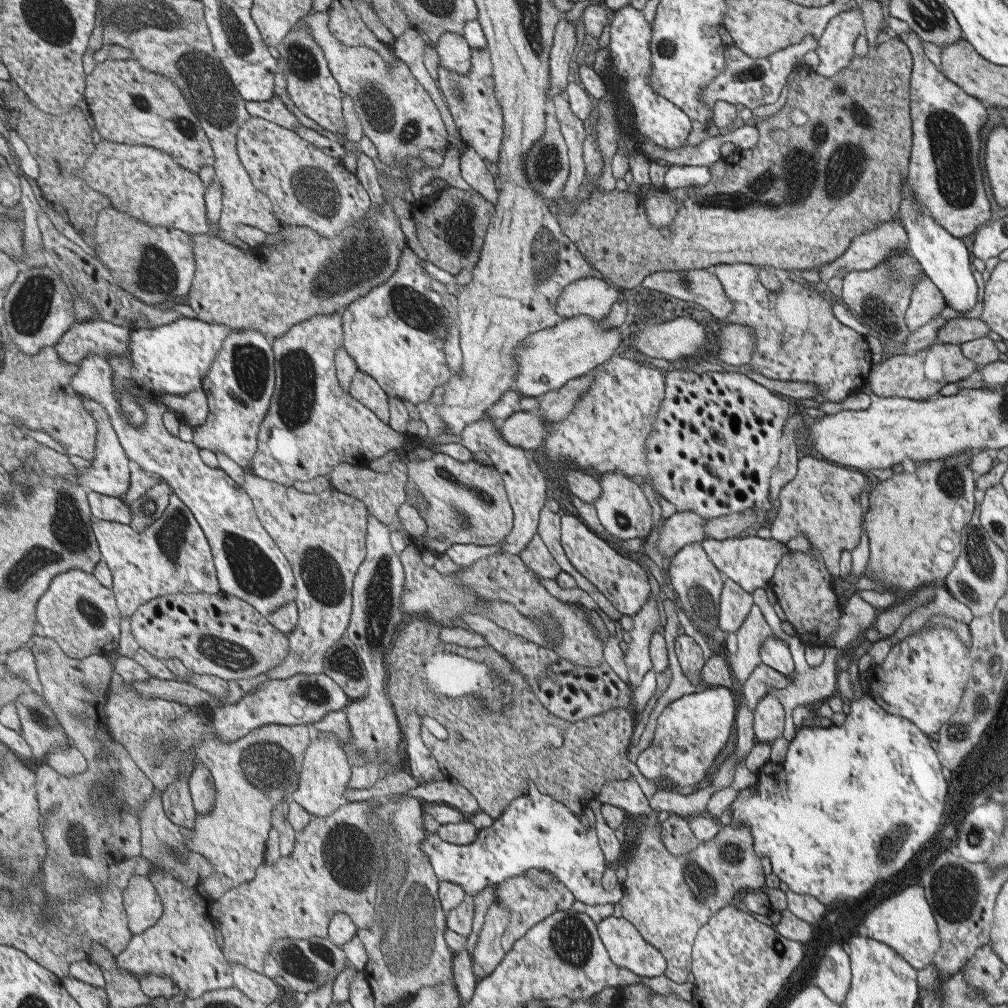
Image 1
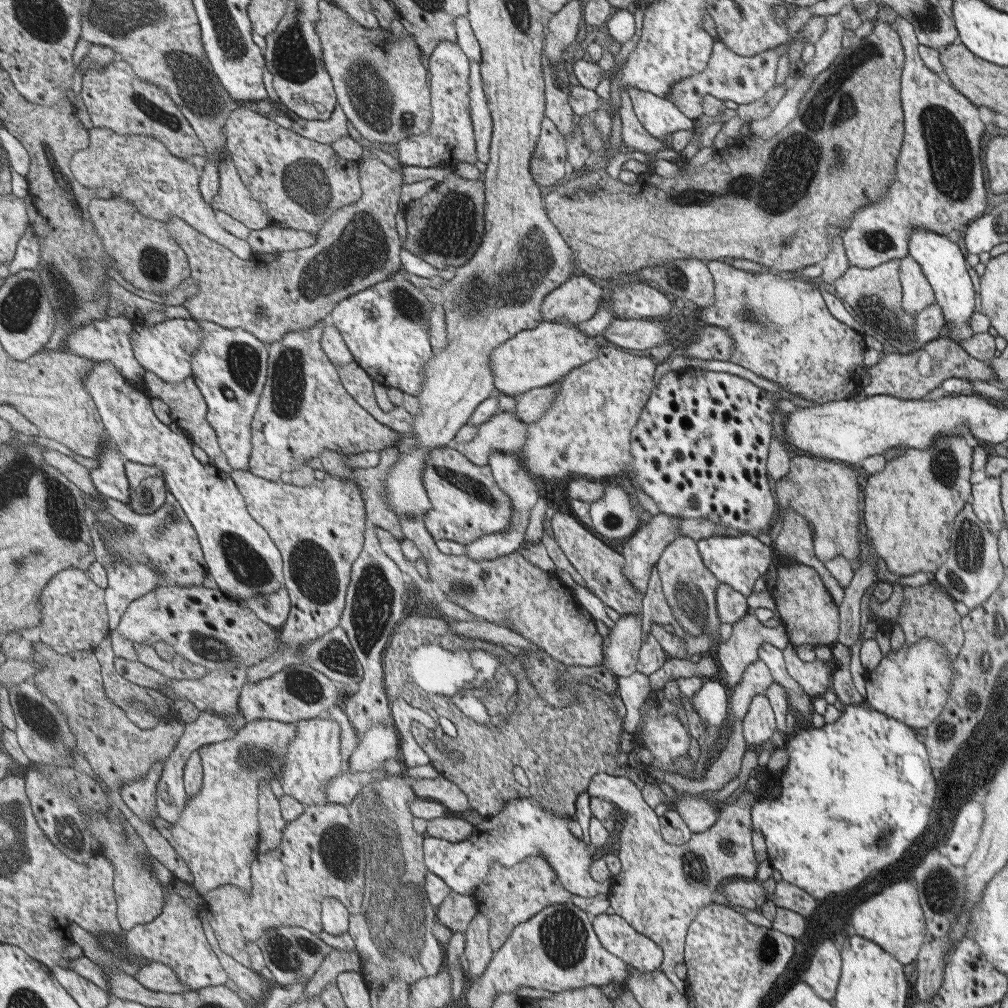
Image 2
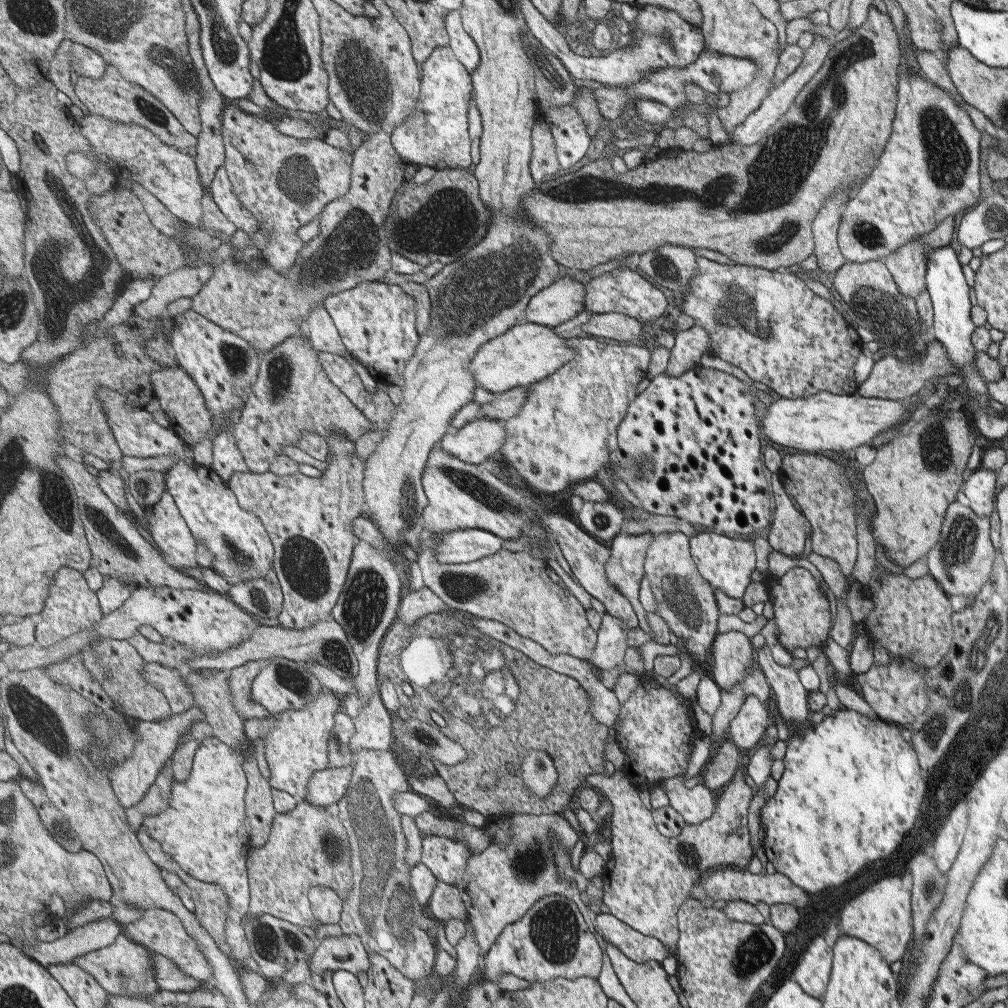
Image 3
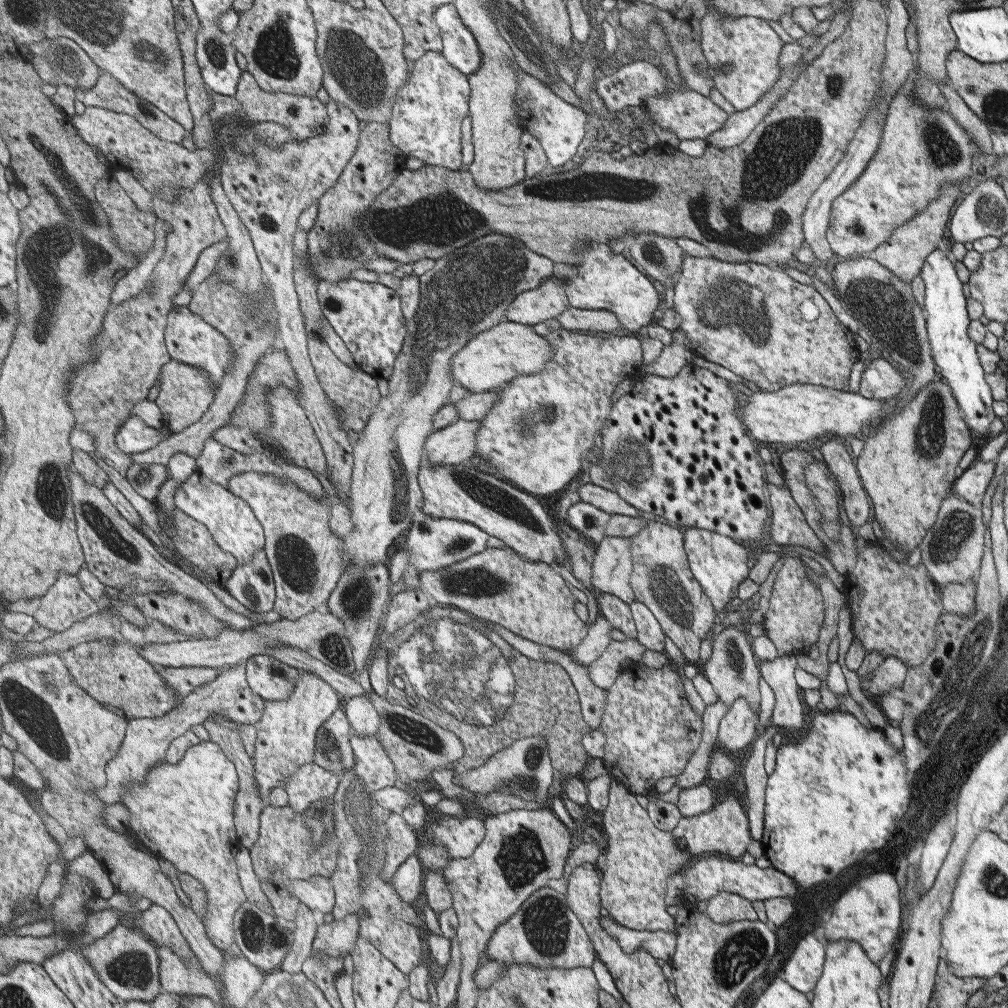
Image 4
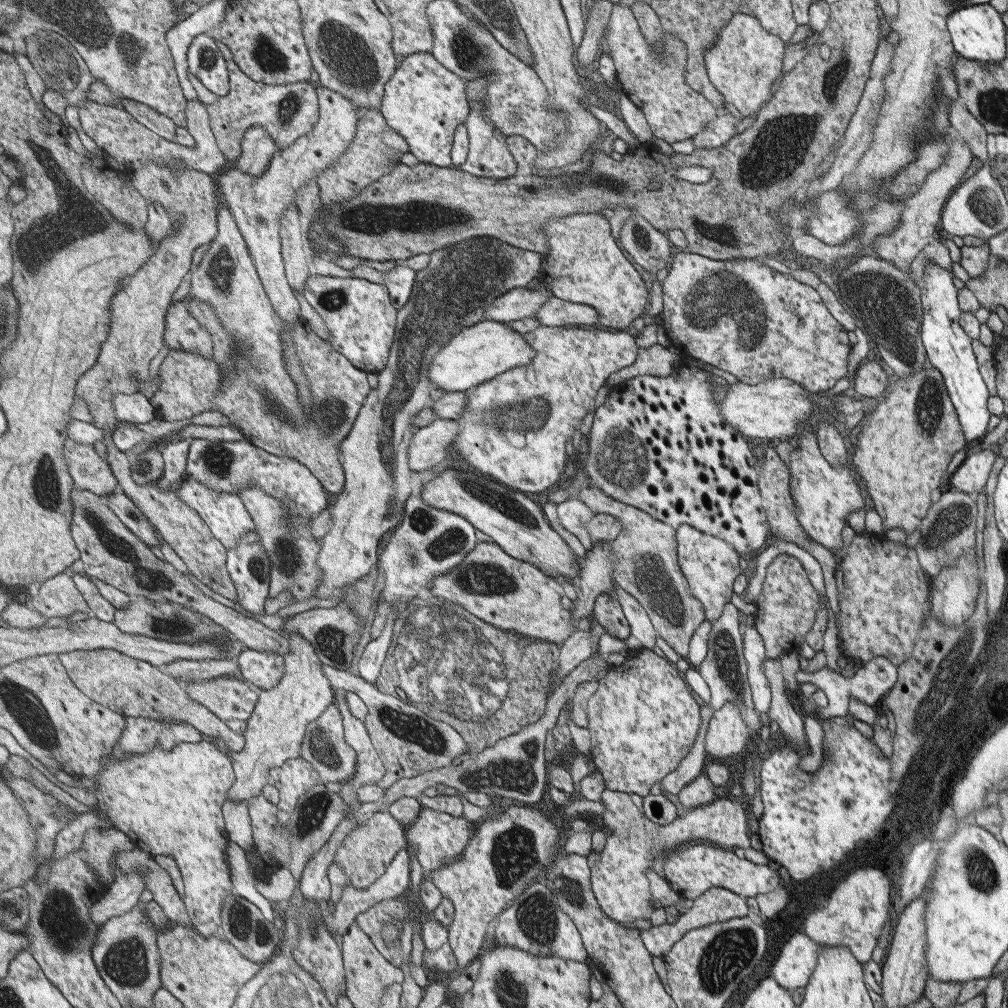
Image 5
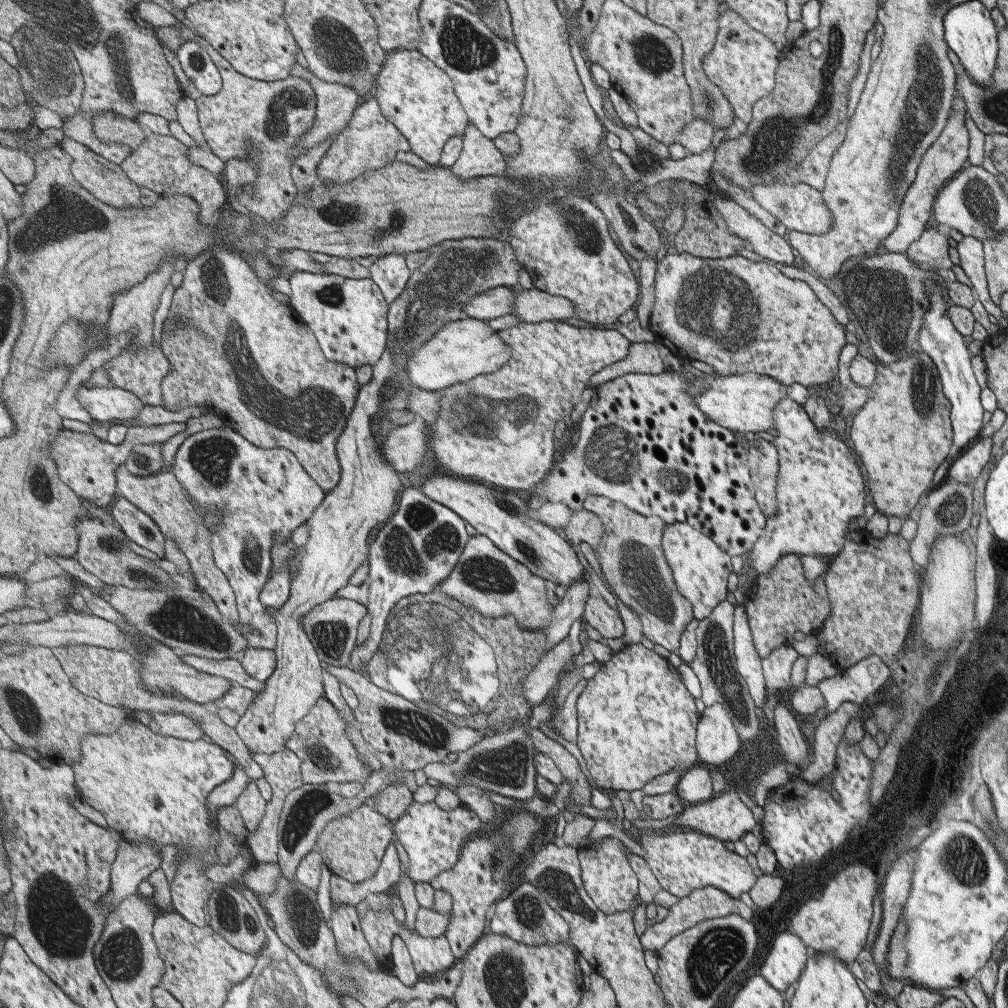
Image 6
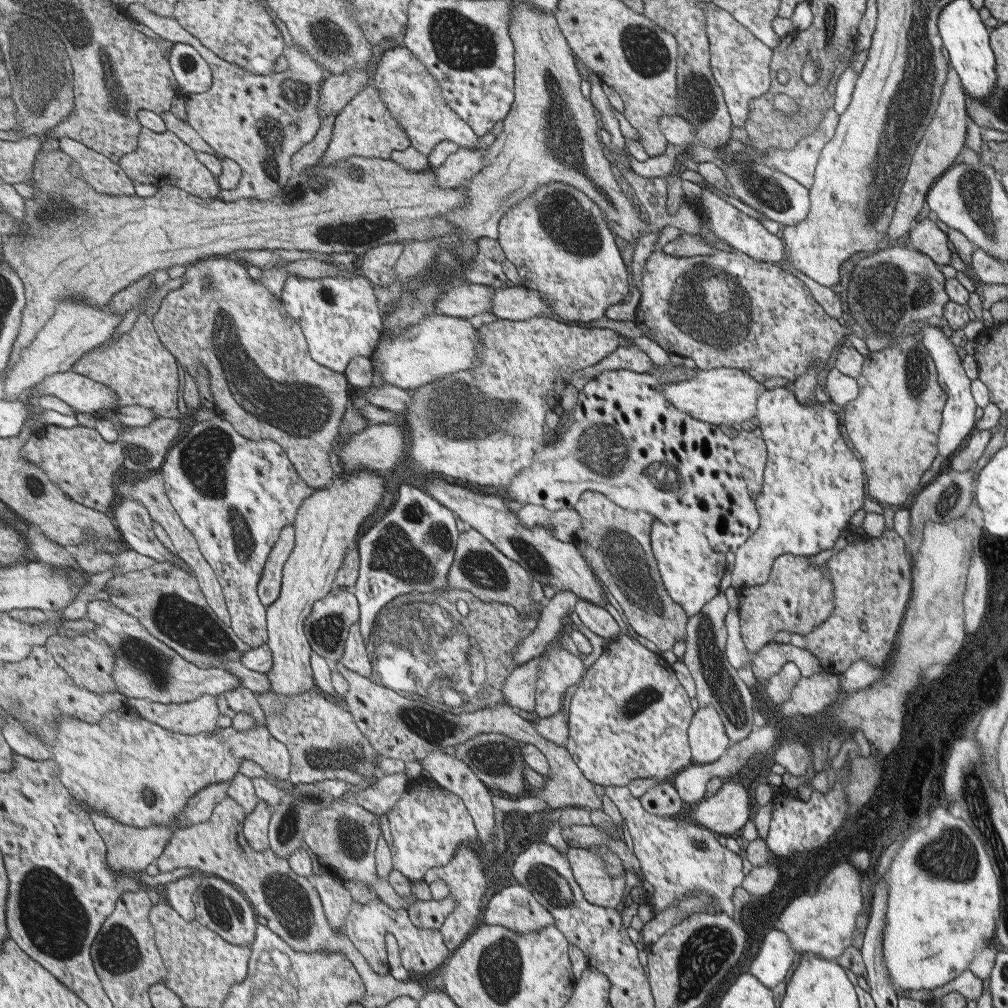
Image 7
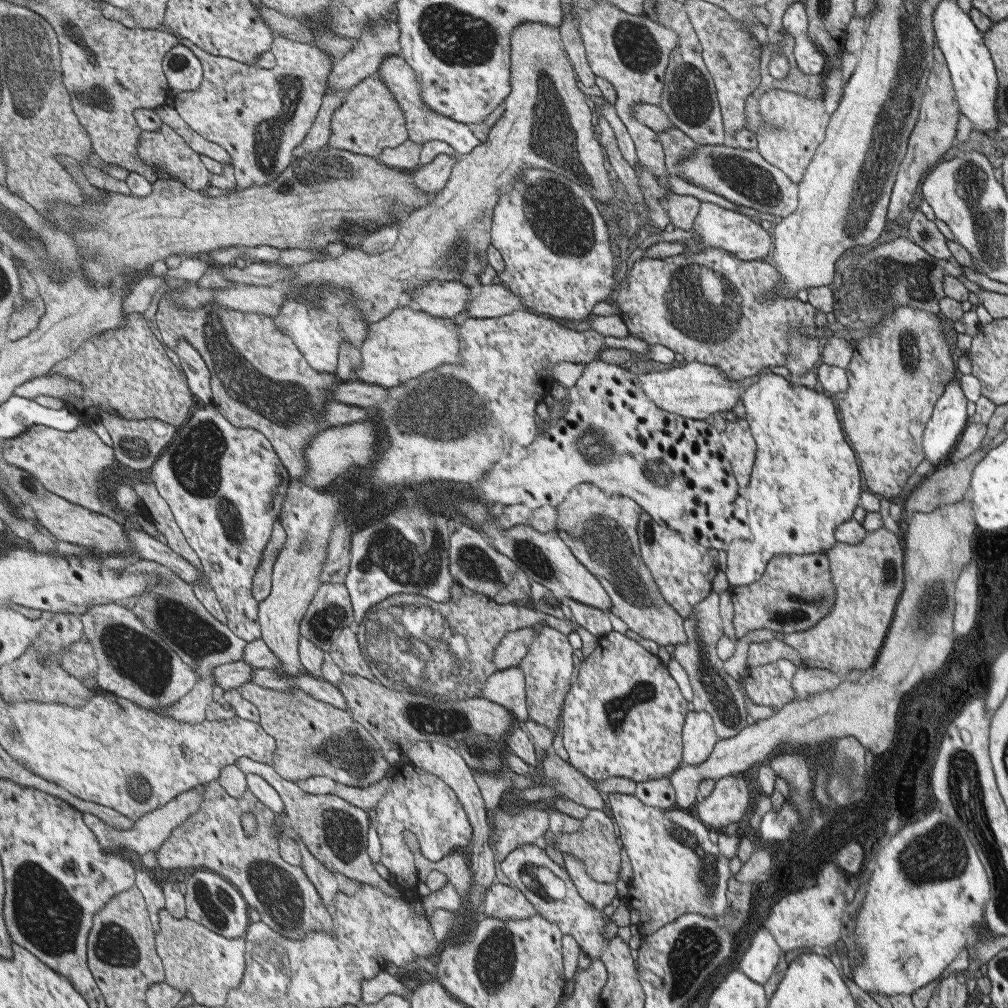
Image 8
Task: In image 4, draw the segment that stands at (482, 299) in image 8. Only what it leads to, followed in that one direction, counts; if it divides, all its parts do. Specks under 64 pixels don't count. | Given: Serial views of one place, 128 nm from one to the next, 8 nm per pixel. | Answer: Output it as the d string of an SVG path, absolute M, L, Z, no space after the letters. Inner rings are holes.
M568 307L556 317L563 329L569 331L600 331L610 332L624 328L618 316L607 310L590 310Z

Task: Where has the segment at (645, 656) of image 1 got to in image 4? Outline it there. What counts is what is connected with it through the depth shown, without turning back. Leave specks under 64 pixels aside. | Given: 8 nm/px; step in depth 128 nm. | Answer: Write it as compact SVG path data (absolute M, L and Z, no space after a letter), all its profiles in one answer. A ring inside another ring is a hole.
M601 614L591 624L589 635L582 640L582 643L576 645L574 649L569 651L575 662L587 667L594 660L598 659L608 645L613 640L610 637L610 629L614 629Z

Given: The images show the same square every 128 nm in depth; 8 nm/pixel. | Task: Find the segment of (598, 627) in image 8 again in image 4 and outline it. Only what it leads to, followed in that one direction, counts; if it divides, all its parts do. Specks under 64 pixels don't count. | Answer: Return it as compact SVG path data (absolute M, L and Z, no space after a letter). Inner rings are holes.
M558 522L558 534L561 534L569 552L571 572L582 586L594 594L600 606L600 614L614 629L622 631L628 639L636 639L637 629L629 604L614 594L600 592L592 586L592 564L596 543L592 543L586 536L573 530L566 522Z

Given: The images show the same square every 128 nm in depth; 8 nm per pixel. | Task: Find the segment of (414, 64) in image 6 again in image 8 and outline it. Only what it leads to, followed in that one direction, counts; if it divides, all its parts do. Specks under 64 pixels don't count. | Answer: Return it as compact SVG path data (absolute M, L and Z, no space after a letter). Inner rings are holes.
M401 55L386 56L377 74L389 86L388 88L394 94L394 99L398 100L402 112L405 113L405 124L408 125L409 140L418 142L421 145L434 140L442 140L452 146L452 149L459 156L467 156L474 148L479 146L481 143L480 138L474 136L473 130L469 128L468 124L452 120L448 116L442 116L438 112L430 110L422 102L422 88L418 85L418 78L414 70L405 61Z

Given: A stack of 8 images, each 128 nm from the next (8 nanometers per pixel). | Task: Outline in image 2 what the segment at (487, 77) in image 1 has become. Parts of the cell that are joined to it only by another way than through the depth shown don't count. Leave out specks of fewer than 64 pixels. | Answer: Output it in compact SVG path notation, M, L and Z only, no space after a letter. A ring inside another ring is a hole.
M474 60L469 64L469 105L477 158L480 162L487 163L488 159L490 159L489 145L494 120L492 114L490 114L488 102L486 102L484 87L482 87L480 66L478 60Z

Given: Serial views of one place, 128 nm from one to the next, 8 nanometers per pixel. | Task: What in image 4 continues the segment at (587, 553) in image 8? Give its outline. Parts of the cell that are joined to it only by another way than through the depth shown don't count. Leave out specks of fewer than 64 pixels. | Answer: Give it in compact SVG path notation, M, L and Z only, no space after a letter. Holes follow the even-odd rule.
M592 483L584 484L578 489L580 501L594 505L608 515L625 515L628 517L639 517L638 509L628 504L617 492L611 492ZM646 515L645 526L630 537L633 572L630 586L637 600L645 604L657 618L664 635L678 646L686 660L700 660L702 640L714 632L714 624L723 621L721 613L710 597L702 590L702 584L690 568L686 553L686 531L654 521Z

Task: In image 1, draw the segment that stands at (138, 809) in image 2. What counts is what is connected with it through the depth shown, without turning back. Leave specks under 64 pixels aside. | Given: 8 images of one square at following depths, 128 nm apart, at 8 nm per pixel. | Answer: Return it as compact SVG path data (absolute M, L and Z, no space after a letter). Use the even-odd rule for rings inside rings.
M158 789L140 811L140 827L142 856L156 863L156 872L147 877L162 896L164 916L156 926L135 935L130 947L118 956L121 968L139 977L148 974L170 976L183 994L194 999L204 997L208 991L236 987L233 964L222 952L217 923L208 913L201 915L194 908L194 896L201 896L207 901L208 911L216 901L204 886L204 879L214 876L214 864L204 854L186 850L186 841L194 837L196 830L176 824L168 816L163 792ZM175 851L180 851L182 858Z

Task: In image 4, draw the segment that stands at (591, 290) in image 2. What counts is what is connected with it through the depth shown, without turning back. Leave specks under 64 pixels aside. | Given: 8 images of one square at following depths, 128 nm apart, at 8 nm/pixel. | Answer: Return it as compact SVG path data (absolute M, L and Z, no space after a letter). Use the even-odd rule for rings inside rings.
M550 277L541 287L518 294L506 307L506 318L510 322L534 325L558 317L570 306L562 280Z

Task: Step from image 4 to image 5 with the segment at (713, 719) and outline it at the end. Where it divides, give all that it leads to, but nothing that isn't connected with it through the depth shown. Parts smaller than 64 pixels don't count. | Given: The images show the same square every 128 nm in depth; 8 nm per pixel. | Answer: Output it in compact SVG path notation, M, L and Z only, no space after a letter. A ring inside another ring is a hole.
M703 703L702 720L704 720L704 724L701 726L701 738L696 741L696 745L689 754L678 763L678 767L661 780L660 790L662 794L666 792L670 794L680 793L684 786L687 786L705 772L705 764L709 757L706 750L704 750L704 743L706 743L706 731L708 731L707 724L710 723L710 717L712 717L714 711L716 711L714 708L710 708L707 703Z

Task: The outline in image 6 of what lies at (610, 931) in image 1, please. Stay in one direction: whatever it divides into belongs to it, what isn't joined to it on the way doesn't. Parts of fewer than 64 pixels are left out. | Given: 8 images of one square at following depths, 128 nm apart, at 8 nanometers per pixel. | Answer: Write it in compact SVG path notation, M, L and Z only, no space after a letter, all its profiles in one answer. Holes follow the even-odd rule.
M716 887L694 889L688 896L684 896L678 903L670 907L668 909L668 915L661 922L647 927L642 934L642 944L645 945L647 951L655 953L660 947L663 947L666 942L670 941L672 937L682 933L682 931L688 928L692 928L692 926L702 920L723 917L738 912L738 902L738 899L732 898L730 894Z

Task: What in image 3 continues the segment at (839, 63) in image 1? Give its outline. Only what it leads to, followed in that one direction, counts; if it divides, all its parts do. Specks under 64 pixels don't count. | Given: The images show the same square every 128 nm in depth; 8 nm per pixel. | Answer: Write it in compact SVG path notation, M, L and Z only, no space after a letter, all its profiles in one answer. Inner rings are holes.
M816 35L813 44L805 51L799 68L796 68L796 70L790 74L790 77L786 78L780 85L776 85L775 88L770 89L765 99L761 102L760 107L753 113L750 113L742 123L738 123L738 126L734 127L732 131L724 132L728 136L728 139L732 140L734 144L743 146L757 143L761 137L764 136L765 132L770 129L772 125L776 124L776 121L788 111L788 107L794 103L794 99L797 98L798 93L802 91L802 88L804 88L824 66L824 62L828 58L828 53L832 46L832 40Z

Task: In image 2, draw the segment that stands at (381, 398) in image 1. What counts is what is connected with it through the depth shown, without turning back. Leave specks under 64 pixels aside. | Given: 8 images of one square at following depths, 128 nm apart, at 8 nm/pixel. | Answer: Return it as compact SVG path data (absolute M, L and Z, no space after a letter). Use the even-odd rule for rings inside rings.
M356 362L346 365L337 365L340 369L342 380L352 393L354 400L367 409L382 424L396 430L396 432L410 432L412 434L412 415L403 406L397 406L390 412L380 410L380 406L374 402L374 390L372 380L362 367Z

